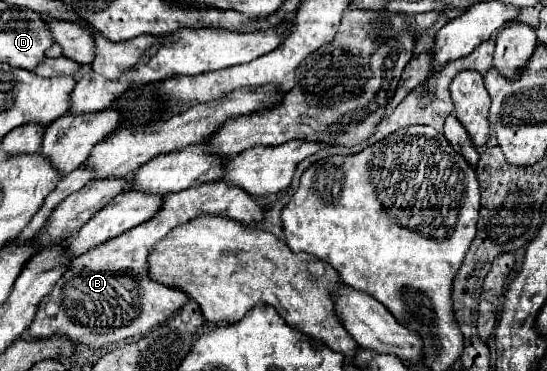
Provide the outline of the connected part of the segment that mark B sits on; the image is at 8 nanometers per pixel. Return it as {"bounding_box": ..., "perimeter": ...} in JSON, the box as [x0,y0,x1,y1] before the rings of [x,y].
{"bounding_box":[28,180,264,346],"perimeter":[[[222,180],[168,194],[164,198],[164,206],[154,218],[74,258],[72,268],[56,282],[48,296],[48,300],[60,304],[58,314],[50,318],[44,312],[44,304],[38,306],[38,312],[28,328],[30,336],[38,340],[52,334],[64,334],[84,346],[112,346],[132,336],[142,336],[156,324],[164,322],[188,300],[188,296],[182,290],[162,286],[160,282],[148,278],[148,252],[154,242],[164,238],[172,228],[196,218],[198,214],[230,216],[250,226],[262,222],[264,208],[242,188],[230,186]]]}

